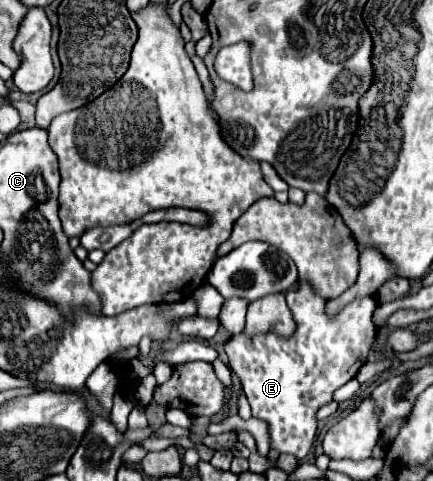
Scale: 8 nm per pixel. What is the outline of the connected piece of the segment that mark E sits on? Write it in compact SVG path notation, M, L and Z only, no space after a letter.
M300 279L298 287L286 293L286 301L288 301L288 307L296 321L296 333L290 339L282 339L272 333L260 335L260 337L256 335L252 339L248 339L244 333L240 333L224 343L224 351L228 355L230 369L242 381L244 393L252 407L252 415L268 425L270 447L276 449L278 453L290 453L300 461L306 457L306 453L310 451L310 447L314 443L316 413L318 413L320 405L330 403L334 391L338 387L346 385L350 379L354 379L358 369L368 363L370 343L376 335L376 327L372 325L372 315L374 315L374 309L378 307L378 299L376 299L376 295L358 297L358 299L350 301L342 311L338 311L336 315L330 317L326 313L328 301L324 297L320 297L308 281Z

